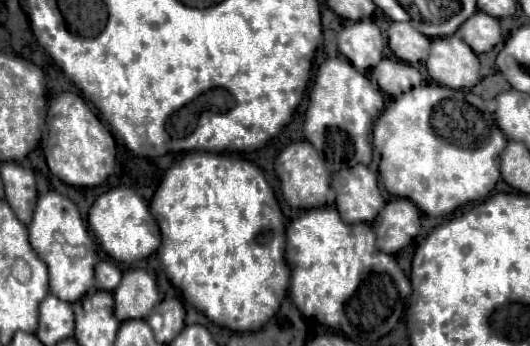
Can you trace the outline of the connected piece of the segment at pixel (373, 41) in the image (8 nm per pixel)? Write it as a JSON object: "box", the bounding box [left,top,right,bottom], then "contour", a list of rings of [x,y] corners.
{"box":[337,21,383,71],"contour":[[[357,21],[339,31],[337,47],[353,67],[367,71],[383,57],[383,35],[373,21]]]}

